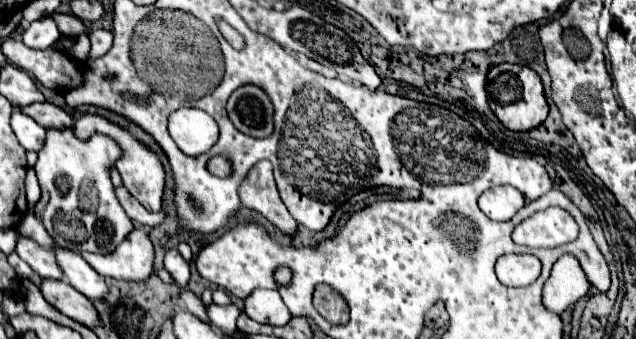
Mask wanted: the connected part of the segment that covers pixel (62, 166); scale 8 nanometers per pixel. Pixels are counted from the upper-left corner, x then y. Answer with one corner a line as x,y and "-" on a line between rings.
72,126
62,130
46,128
46,144
38,152
38,162
34,166
42,188
36,216
56,244
74,252
88,250
110,254
128,232
134,230
134,224
120,206
110,182
110,168
122,158
122,154
122,148
110,136
92,134
88,140
82,140
74,134

